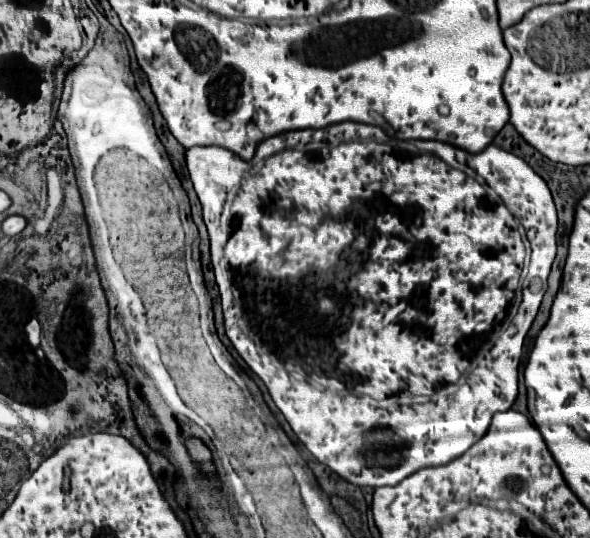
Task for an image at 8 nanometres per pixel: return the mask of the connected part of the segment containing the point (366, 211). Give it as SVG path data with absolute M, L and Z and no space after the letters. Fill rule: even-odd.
M335 124L335 136L331 136L331 144L335 144L335 148L319 148L319 152L303 152L303 148L283 148L283 152L271 152L271 156L265 158L265 150L259 150L259 154L251 162L247 162L221 146L193 146L187 150L189 178L193 182L193 188L199 196L199 200L201 200L203 220L205 220L205 226L209 230L209 238L211 238L211 264L213 264L213 272L215 272L221 302L223 302L227 338L231 340L231 344L235 346L239 356L247 362L247 366L265 382L273 402L277 404L277 408L281 410L281 414L285 416L285 420L289 422L289 426L293 428L293 432L301 440L301 444L321 464L327 464L333 472L337 472L347 482L351 482L355 486L371 486L371 488L395 486L403 478L411 476L413 472L417 472L421 468L443 466L443 464L455 460L467 448L471 448L479 438L483 438L487 434L495 412L505 412L513 406L513 402L517 398L517 380L519 380L517 376L519 376L519 360L521 360L523 340L537 316L543 292L547 287L547 276L551 272L551 264L553 264L557 253L557 210L553 204L553 198L551 198L551 190L549 190L547 182L541 176L537 176L535 170L525 160L521 160L519 156L515 156L511 152L505 152L503 148L497 148L495 144L487 146L479 154L465 152L465 164L469 168L473 168L480 177L485 178L487 185L487 192L485 192L481 182L477 182L475 178L469 178L463 170L447 164L447 162L459 162L459 158L455 156L455 152L457 152L455 148L451 148L443 142L435 142L435 140L423 140L423 144L411 144L411 152L401 152L401 142L409 142L409 140L389 138L377 126L363 124L363 128L339 128L339 124ZM341 250L345 250L343 260L341 260L341 254L335 254ZM327 254L339 258L345 266L343 266L343 274L329 278L331 282L321 282L321 276L317 278L317 268L321 262L325 262L323 256L327 256ZM525 258L527 266L531 266L527 278L539 280L541 284L537 288L531 288L531 286L523 288L519 312L513 318L511 326L503 332L503 324L501 329L500 324L509 316L516 292L521 288L521 268L523 268ZM267 300L289 300L289 312L285 310L285 312L275 312L275 316L267 316ZM487 334L491 334L491 350L487 352L487 356L475 357L473 360L471 356L473 354L477 356L477 348L485 342L483 336L487 338ZM381 338L385 338L385 346L379 344ZM336 384L345 386L344 395L335 394ZM385 432L395 434L395 436L391 440L387 440L383 436Z

